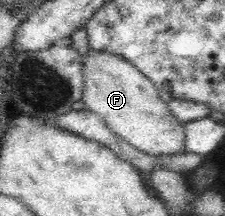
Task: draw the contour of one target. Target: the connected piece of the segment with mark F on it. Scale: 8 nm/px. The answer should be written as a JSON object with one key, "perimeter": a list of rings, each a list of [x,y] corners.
{"perimeter":[[[105,51],[89,52],[82,57],[82,74],[84,74],[84,91],[82,101],[90,111],[97,113],[112,133],[121,137],[126,143],[148,155],[174,155],[184,151],[185,131],[183,123],[169,110],[167,103],[158,96],[159,90],[132,63]]]}

